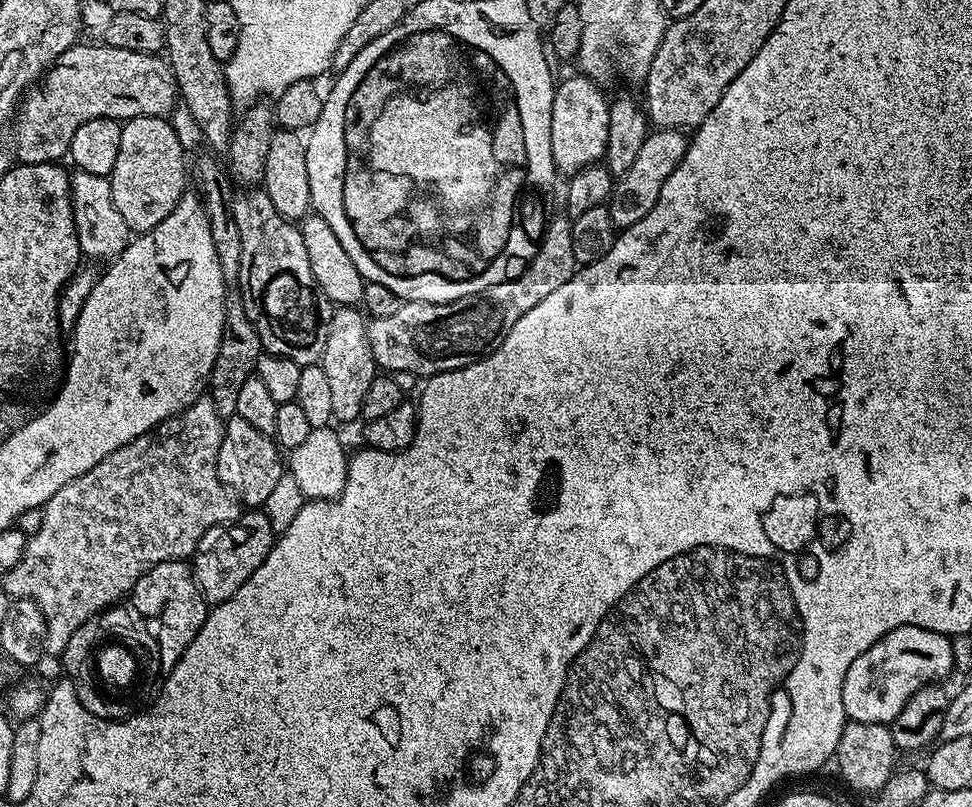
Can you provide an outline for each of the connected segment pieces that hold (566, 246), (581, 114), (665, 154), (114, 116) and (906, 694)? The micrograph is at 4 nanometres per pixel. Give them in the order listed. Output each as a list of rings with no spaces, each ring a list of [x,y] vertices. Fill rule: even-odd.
[[[563,219],[547,221],[536,256],[522,275],[449,304],[410,300],[401,303],[390,318],[372,320],[368,325],[368,341],[377,369],[388,374],[410,370],[410,374],[418,378],[427,378],[437,376],[439,372],[465,368],[494,354],[494,350],[506,342],[506,334],[514,330],[514,322],[518,322],[522,314],[534,310],[542,298],[554,294],[558,286],[566,286],[578,270],[572,220]]]
[[[575,74],[576,76],[568,76],[564,81],[555,85],[552,93],[552,109],[550,110],[550,146],[552,147],[552,162],[557,173],[565,172],[565,177],[571,178],[578,170],[588,168],[592,164],[601,163],[604,159],[604,151],[606,150],[606,138],[610,138],[610,110],[608,109],[610,100],[609,97],[604,97],[604,92],[599,83],[591,80],[583,74]]]
[[[661,128],[649,131],[646,142],[642,142],[642,150],[635,158],[630,170],[626,170],[624,176],[615,181],[612,195],[607,201],[610,210],[610,218],[617,230],[623,230],[634,226],[646,214],[650,214],[654,202],[658,202],[658,194],[662,194],[662,182],[674,174],[674,170],[682,162],[682,158],[688,153],[689,137],[678,128]]]
[[[77,42],[21,99],[14,117],[14,156],[22,164],[54,164],[68,156],[70,142],[82,122],[94,118],[123,122],[135,116],[167,117],[177,104],[176,79],[163,55],[134,54],[134,50],[118,50],[103,42]]]
[[[898,626],[890,630],[870,650],[858,654],[850,670],[846,670],[846,678],[842,682],[842,706],[848,720],[858,722],[874,722],[875,724],[891,725],[893,720],[902,714],[902,706],[915,694],[918,689],[926,684],[935,684],[943,681],[943,676],[954,672],[954,654],[952,653],[952,641],[947,636],[938,634],[934,630],[926,630],[922,626]]]

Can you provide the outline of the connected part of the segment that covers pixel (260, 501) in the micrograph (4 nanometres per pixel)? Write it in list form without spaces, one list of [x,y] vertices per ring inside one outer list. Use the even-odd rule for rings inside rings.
[[[241,416],[225,419],[222,446],[218,450],[218,478],[241,505],[259,509],[270,498],[274,486],[278,486],[278,478],[285,475],[286,460],[273,437],[254,430]]]

